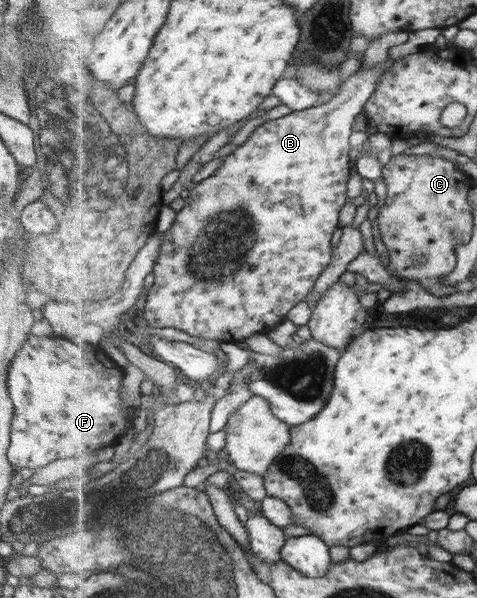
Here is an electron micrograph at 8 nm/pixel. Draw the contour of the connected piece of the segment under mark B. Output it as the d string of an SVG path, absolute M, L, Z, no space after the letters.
M389 57L386 61L372 69L366 68L353 73L345 80L340 90L334 94L331 101L326 101L320 106L311 106L308 109L292 111L281 118L270 120L250 134L248 139L231 153L228 154L220 167L208 178L197 183L190 191L187 202L176 218L170 229L162 233L163 243L161 252L155 263L153 273L155 281L147 295L146 305L143 310L144 319L151 328L175 328L182 330L196 338L209 339L219 342L242 342L252 337L254 334L267 333L274 329L274 326L286 320L286 315L290 309L294 309L308 297L308 294L316 287L316 281L323 275L323 271L331 265L334 250L332 249L332 233L338 233L338 217L340 209L346 205L346 191L348 191L348 181L350 181L350 135L356 123L356 117L364 113L368 100L376 92L379 81L383 75L394 67L397 58Z

